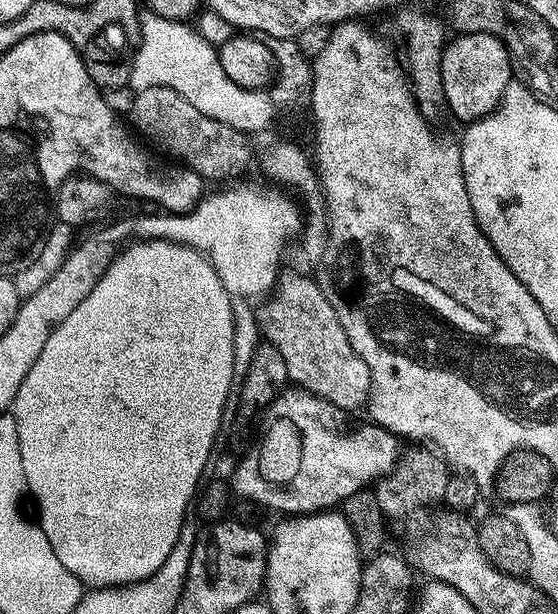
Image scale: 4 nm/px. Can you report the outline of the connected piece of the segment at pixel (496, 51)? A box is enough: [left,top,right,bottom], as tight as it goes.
[442,33,512,125]

